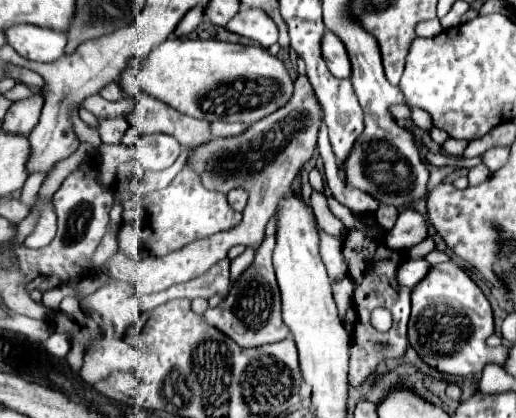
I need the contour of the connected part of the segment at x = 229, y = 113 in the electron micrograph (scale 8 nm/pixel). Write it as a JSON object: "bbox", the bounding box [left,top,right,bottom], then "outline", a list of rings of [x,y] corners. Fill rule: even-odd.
{"bbox":[117,38,293,124],"outline":[[[167,38],[147,58],[131,60],[117,84],[129,96],[149,94],[181,114],[207,122],[253,124],[285,106],[293,94],[293,80],[285,64],[263,46],[187,38]]]}

